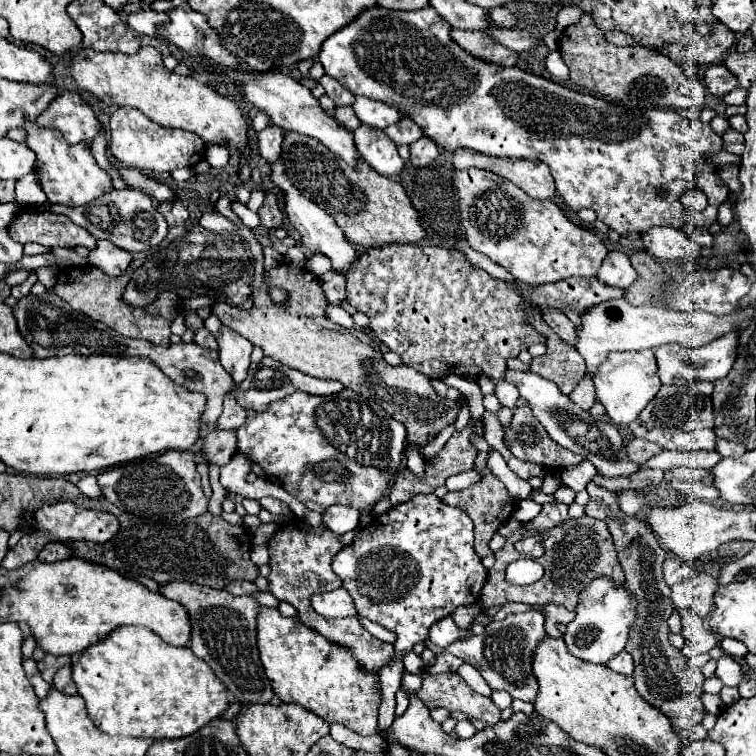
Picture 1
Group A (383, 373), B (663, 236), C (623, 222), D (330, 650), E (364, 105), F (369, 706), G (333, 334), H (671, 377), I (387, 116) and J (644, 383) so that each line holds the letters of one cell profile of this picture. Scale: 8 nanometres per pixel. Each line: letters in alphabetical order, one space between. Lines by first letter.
A G
B
C
D F
E I
H
J

